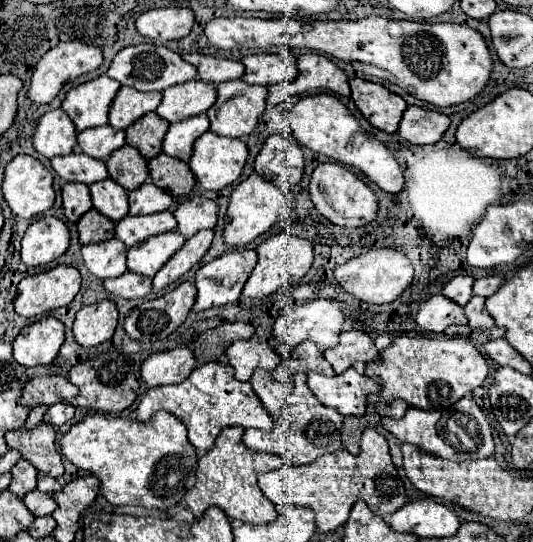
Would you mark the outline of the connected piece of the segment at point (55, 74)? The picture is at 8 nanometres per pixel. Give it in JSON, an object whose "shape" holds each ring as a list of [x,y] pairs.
{"shape":[[[78,40],[56,44],[54,48],[50,48],[38,60],[38,64],[34,68],[34,74],[32,74],[30,88],[28,88],[28,98],[32,102],[36,102],[36,104],[48,104],[48,102],[52,102],[56,98],[56,94],[60,92],[60,88],[66,82],[76,80],[80,74],[86,74],[86,72],[96,70],[100,64],[102,64],[102,50],[98,46],[84,44],[84,42],[78,42]]]}

